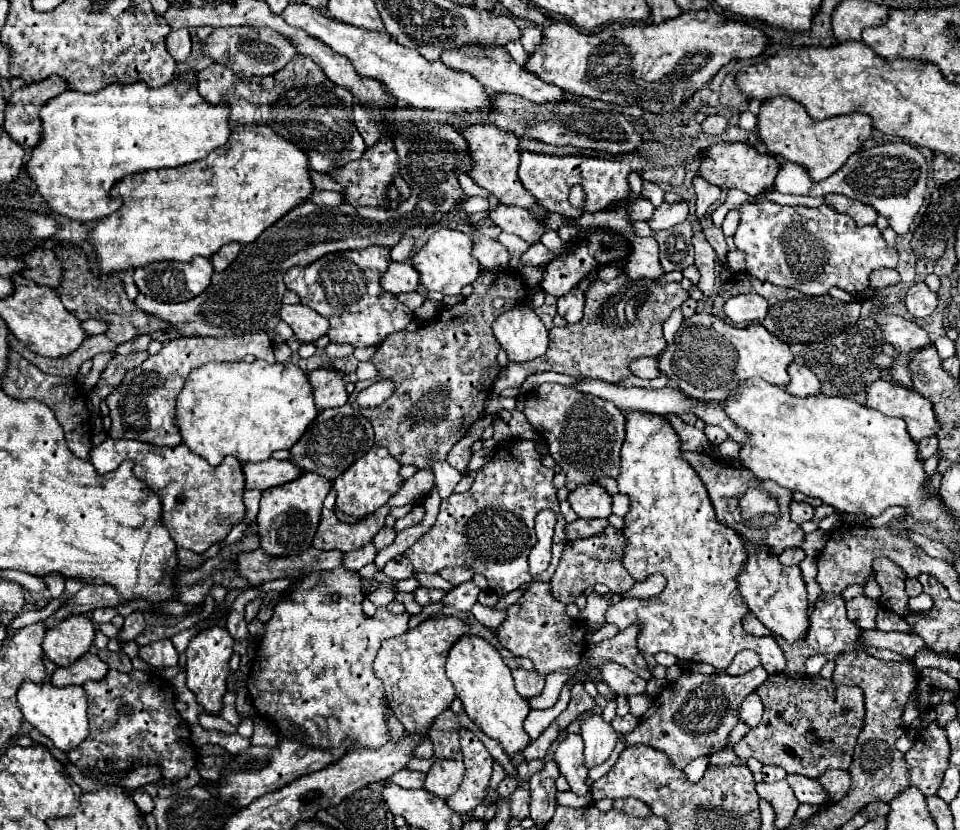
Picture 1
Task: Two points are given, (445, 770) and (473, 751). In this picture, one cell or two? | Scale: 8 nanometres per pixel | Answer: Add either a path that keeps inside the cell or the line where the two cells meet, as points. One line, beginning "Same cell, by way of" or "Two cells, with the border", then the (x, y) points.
Two cells, with the border (447, 802), (459, 789), (463, 779), (465, 771), (463, 760)

